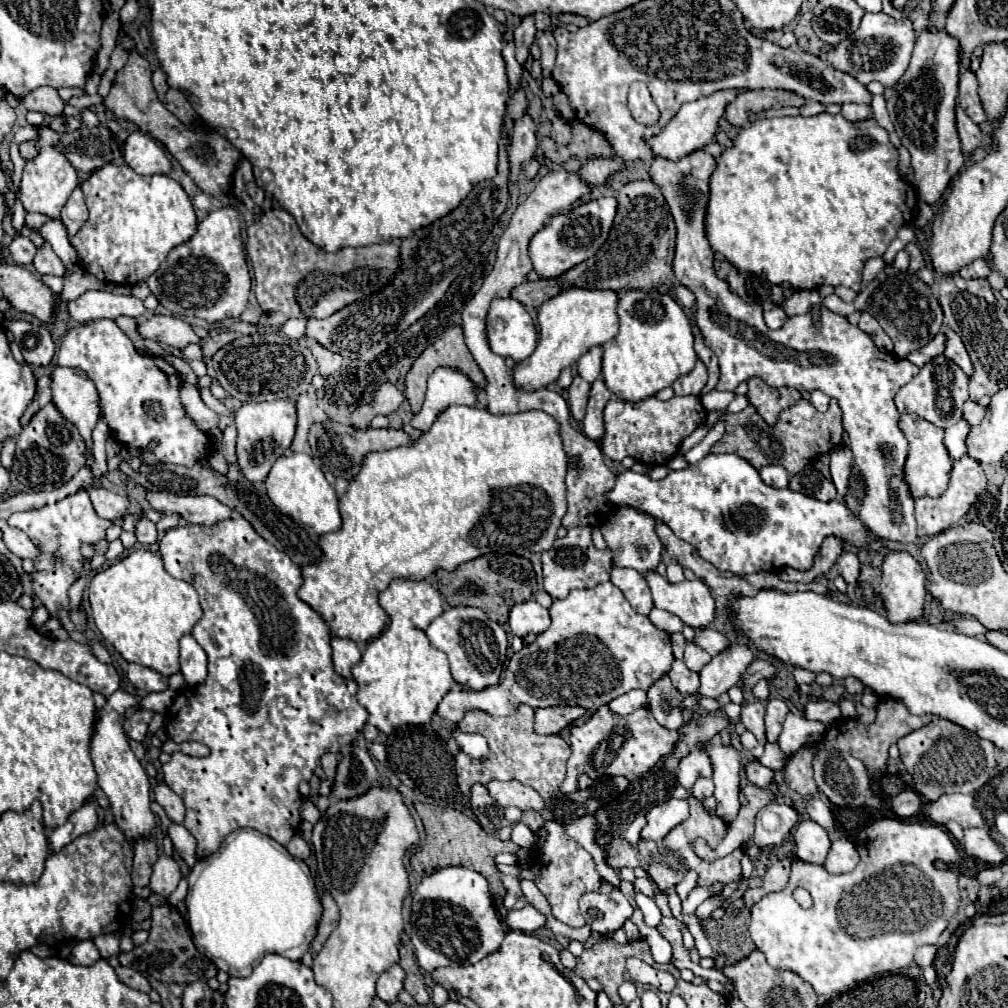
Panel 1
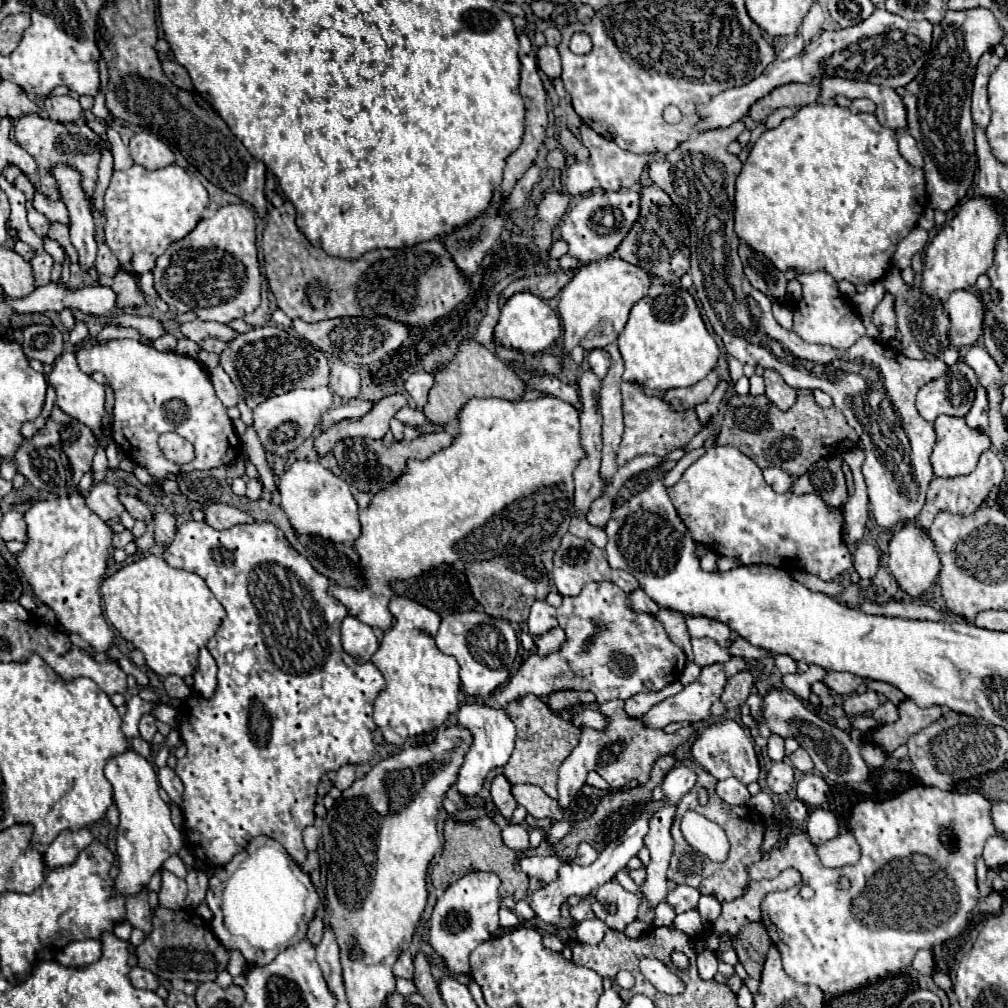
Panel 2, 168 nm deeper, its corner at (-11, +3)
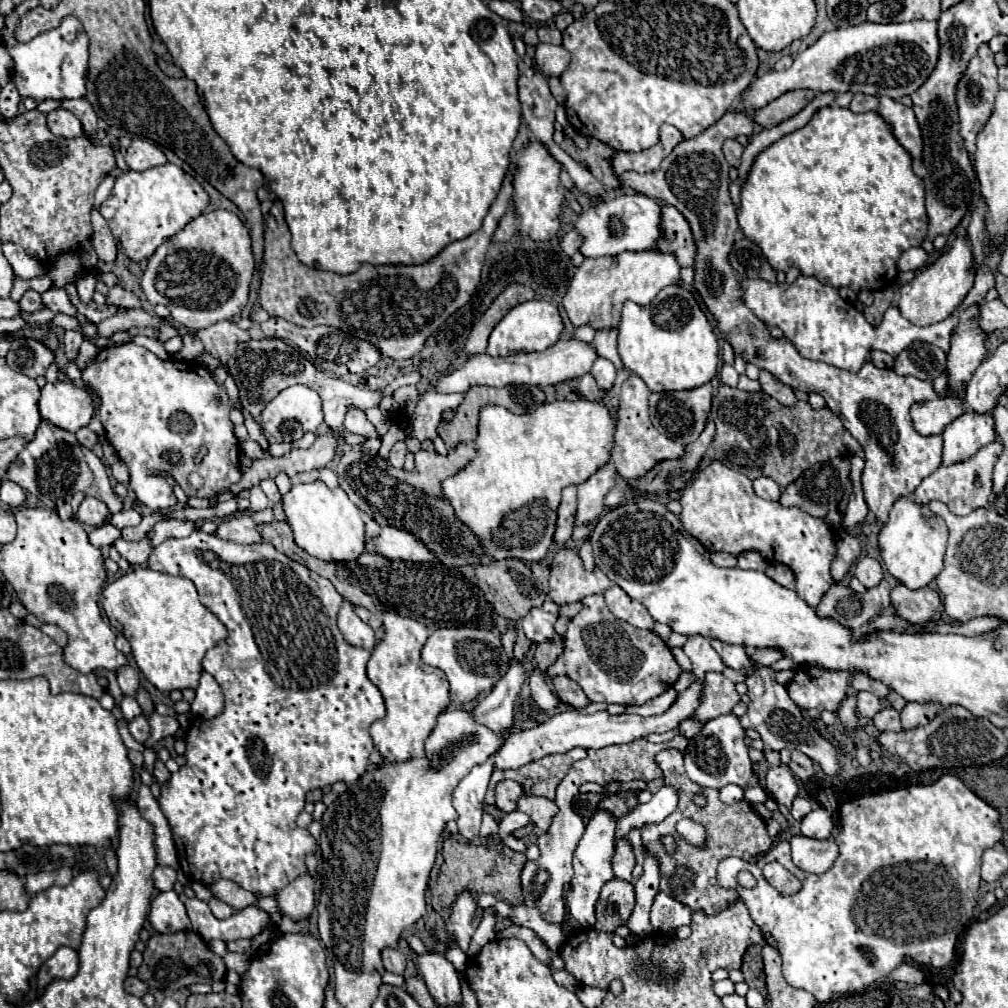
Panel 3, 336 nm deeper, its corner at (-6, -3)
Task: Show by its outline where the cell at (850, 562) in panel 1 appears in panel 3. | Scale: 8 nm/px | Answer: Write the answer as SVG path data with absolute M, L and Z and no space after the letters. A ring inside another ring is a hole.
M861 555L857 559L857 565L855 565L855 577L869 589L869 587L875 587L881 579L883 579L883 569L881 569L881 563L873 557L867 557L867 555Z

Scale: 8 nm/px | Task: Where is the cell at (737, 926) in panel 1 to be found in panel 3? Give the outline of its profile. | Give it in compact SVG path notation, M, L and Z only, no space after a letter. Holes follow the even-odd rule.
M751 945L745 955L743 955L743 965L741 965L741 973L745 977L745 983L751 989L757 989L761 995L767 993L765 987L765 975L763 975L763 959L761 959L761 947L759 945Z

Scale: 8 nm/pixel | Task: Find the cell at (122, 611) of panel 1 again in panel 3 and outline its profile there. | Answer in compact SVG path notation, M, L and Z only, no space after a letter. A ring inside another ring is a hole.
M135 567L109 583L101 593L101 605L109 623L131 643L135 663L145 679L159 691L195 689L203 655L227 637L223 623L201 605L193 581L149 567Z

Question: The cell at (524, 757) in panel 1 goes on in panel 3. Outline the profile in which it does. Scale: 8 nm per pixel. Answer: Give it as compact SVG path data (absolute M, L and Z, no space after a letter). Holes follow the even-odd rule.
M575 747L563 755L547 755L535 763L527 763L519 769L507 769L507 771L495 771L489 783L489 791L485 801L493 801L493 789L503 779L513 779L523 787L525 795L543 795L547 799L555 797L557 783L565 777L567 769L573 761L579 761L587 755L583 747Z

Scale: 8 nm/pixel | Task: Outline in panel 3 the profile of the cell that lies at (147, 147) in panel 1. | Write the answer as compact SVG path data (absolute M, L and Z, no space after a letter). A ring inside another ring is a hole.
M133 139L133 143L129 145L129 149L125 153L125 161L127 161L129 169L145 171L145 169L159 167L159 165L167 163L167 157L151 141L147 141L147 139Z

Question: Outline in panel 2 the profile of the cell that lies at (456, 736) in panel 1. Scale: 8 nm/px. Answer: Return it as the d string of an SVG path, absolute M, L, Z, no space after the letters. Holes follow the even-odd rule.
M482 701L464 703L458 711L458 723L472 729L474 743L472 743L472 749L468 749L468 753L466 753L464 765L462 765L460 775L458 775L456 789L464 797L474 797L482 789L486 775L510 759L512 749L514 749L514 739L516 739L516 727L514 727L514 723L504 707L496 709L492 705L482 703Z

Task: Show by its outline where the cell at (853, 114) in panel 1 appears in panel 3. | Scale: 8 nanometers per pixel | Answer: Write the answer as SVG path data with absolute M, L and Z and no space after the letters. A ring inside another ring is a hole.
M855 93L849 109L851 109L853 113L875 111L875 109L877 109L877 97L869 97L869 95L863 95L863 93Z

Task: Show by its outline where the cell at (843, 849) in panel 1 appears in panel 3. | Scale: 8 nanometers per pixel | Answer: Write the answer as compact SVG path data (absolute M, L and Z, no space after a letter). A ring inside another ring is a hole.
M795 835L791 839L791 855L793 863L809 873L825 873L833 867L835 859L839 857L839 847L835 841L825 839L809 839L803 835Z

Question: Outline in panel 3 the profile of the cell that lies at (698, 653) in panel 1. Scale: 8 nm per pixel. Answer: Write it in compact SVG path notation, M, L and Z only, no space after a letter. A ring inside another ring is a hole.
M691 635L683 645L683 651L691 659L691 669L697 679L703 679L705 673L711 673L711 671L721 673L725 669L725 663L717 655L717 651L701 635Z

